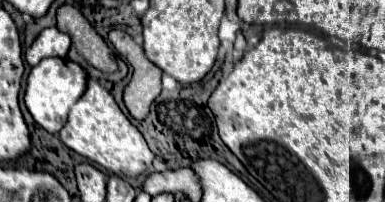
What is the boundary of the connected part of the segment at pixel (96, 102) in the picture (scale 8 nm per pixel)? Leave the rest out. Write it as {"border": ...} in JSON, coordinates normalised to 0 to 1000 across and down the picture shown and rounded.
{"border":[[[231,391],[226,450],[216,460],[210,500],[190,520],[169,629],[153,649],[153,678],[195,757],[325,886],[356,886],[392,827],[403,787],[361,639],[325,579],[325,559],[299,510],[294,470],[247,391]]]}

